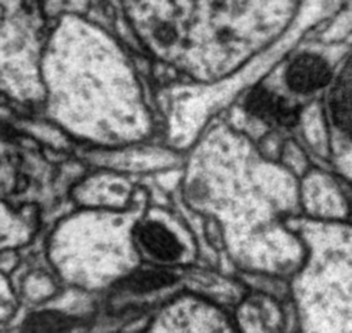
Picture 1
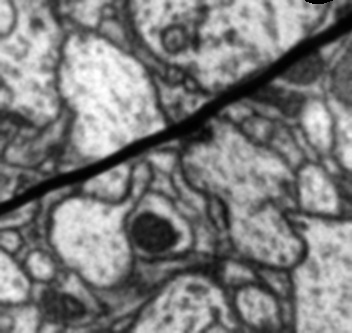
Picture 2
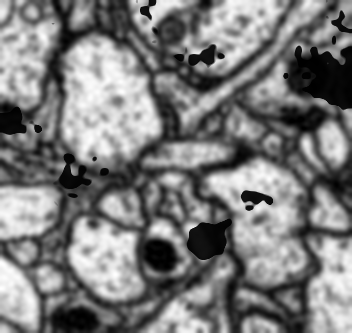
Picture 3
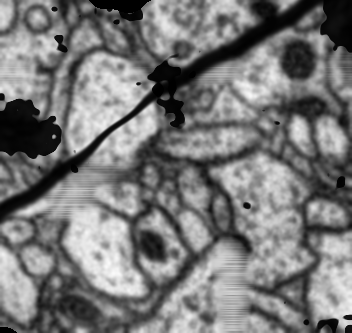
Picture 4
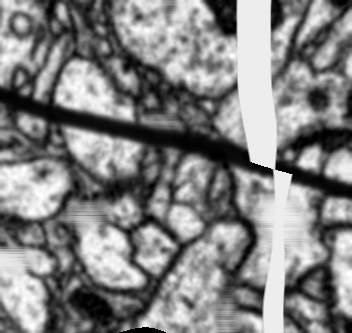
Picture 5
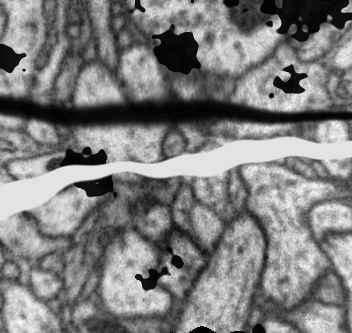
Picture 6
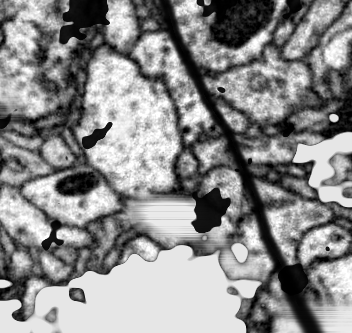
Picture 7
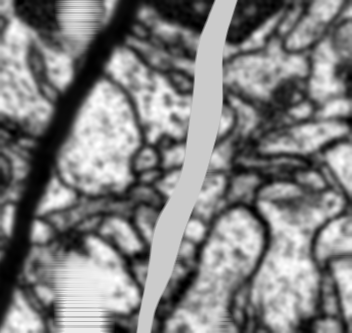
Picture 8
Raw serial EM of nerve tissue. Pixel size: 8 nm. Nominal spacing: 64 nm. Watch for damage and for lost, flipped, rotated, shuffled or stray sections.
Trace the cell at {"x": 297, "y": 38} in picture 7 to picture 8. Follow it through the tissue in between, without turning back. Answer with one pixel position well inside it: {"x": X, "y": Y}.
{"x": 310, "y": 30}

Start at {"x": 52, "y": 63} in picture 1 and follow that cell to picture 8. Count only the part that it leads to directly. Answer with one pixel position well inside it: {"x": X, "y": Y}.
{"x": 82, "y": 121}

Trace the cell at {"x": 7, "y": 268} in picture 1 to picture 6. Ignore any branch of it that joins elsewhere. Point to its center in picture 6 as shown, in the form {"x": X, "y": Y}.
{"x": 51, "y": 263}

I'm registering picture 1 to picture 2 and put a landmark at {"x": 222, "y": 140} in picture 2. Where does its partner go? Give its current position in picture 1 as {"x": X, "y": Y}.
{"x": 236, "y": 160}

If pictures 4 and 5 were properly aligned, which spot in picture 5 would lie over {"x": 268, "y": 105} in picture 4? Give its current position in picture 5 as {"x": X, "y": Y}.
{"x": 283, "y": 143}

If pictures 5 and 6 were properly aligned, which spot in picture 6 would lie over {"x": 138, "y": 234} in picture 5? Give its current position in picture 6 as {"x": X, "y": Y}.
{"x": 160, "y": 237}

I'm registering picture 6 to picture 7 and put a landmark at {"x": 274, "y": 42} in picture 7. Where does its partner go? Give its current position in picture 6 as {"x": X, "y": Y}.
{"x": 288, "y": 42}

